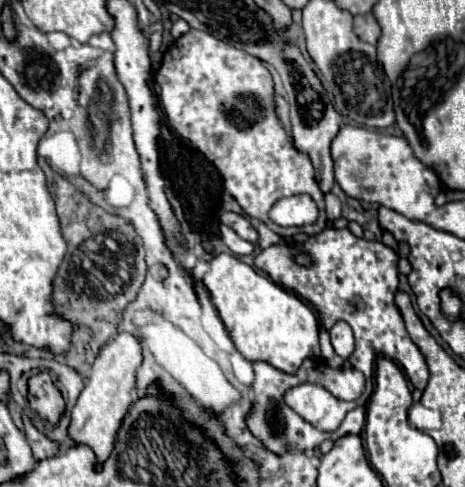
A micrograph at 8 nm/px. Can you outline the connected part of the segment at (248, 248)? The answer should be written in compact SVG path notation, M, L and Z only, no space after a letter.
M216 220L218 222L218 228L220 228L220 238L222 238L222 242L236 254L236 256L244 256L244 254L254 254L254 250L256 250L256 246L254 244L250 244L250 242L246 242L246 240L242 240L230 226L226 226L224 222L220 222L220 220Z

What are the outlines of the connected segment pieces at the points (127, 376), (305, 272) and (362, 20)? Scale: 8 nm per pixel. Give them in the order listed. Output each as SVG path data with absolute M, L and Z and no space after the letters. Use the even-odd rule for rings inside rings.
M120 332L114 338L110 338L98 352L92 368L90 378L80 392L80 398L72 410L72 422L70 422L70 434L76 444L86 444L96 452L98 466L108 458L108 454L114 448L116 430L128 412L132 404L132 392L136 388L136 372L142 364L142 344L138 336L132 336L130 332Z
M348 228L322 230L304 244L298 244L298 248L312 254L314 264L310 268L296 266L296 262L292 262L292 246L286 244L276 244L262 250L256 256L256 266L268 272L274 282L312 302L328 331L338 320L350 324L356 350L352 352L349 361L366 376L366 390L356 402L366 404L373 393L374 360L378 356L386 356L398 362L412 386L422 392L428 384L428 366L418 346L408 338L402 314L394 304L394 294L398 290L396 252L380 240L356 238Z
M372 14L354 16L354 32L360 40L364 40L368 44L376 44L380 34L382 34L382 30L380 30L380 26Z

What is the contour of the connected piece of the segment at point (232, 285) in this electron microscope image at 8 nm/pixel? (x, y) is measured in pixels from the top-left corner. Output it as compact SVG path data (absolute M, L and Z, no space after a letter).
M222 252L216 254L210 260L210 272L204 276L202 280L206 284L206 288L212 294L212 304L216 304L216 310L232 338L232 342L236 344L236 348L242 352L242 356L246 360L264 360L268 364L272 364L274 368L288 372L288 374L296 374L300 364L306 358L320 358L320 346L318 346L318 320L314 310L302 302L296 294L276 286L272 280L268 280L266 276L262 276L256 268L244 264L240 258L236 258L234 254Z

